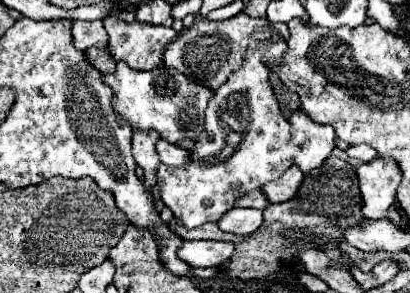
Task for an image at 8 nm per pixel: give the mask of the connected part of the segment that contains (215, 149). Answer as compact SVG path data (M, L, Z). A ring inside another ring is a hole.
M283 39L277 43L271 41L255 43L255 47L251 47L243 55L243 65L239 67L239 71L233 71L227 83L219 87L219 91L215 91L213 99L209 101L203 131L195 139L195 145L189 149L191 153L189 165L183 167L159 165L155 169L157 175L155 185L159 187L161 201L173 211L175 219L179 219L187 229L195 229L203 223L217 223L227 211L235 207L239 197L247 195L253 189L263 187L269 181L279 179L293 165L293 157L299 149L291 139L289 121L281 115L277 99L269 85L269 67L263 63L263 61L279 61L285 49L287 43Z

